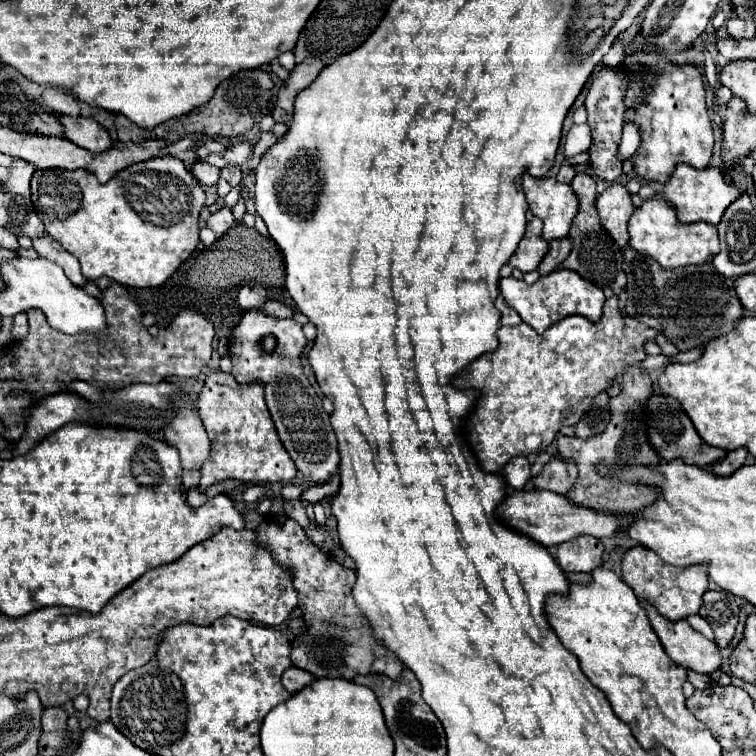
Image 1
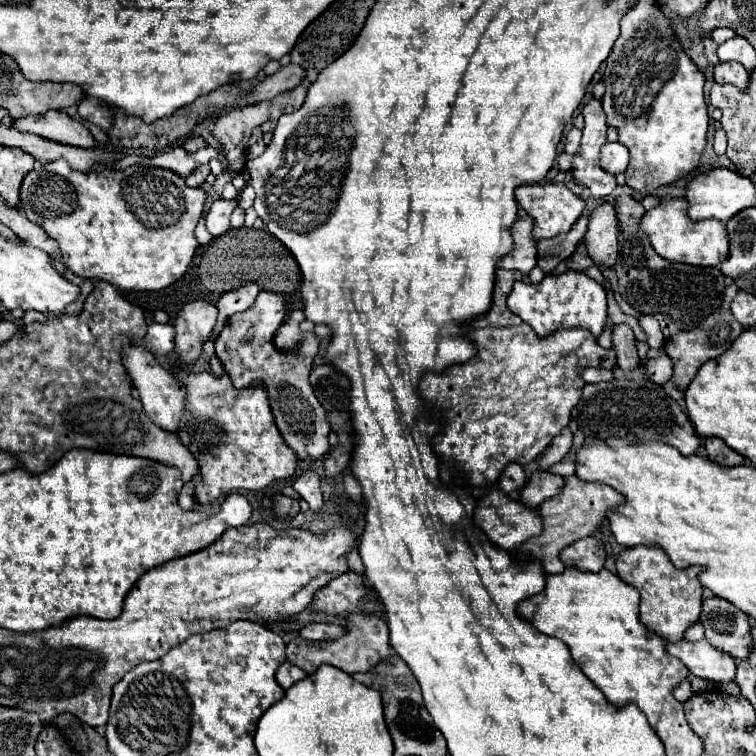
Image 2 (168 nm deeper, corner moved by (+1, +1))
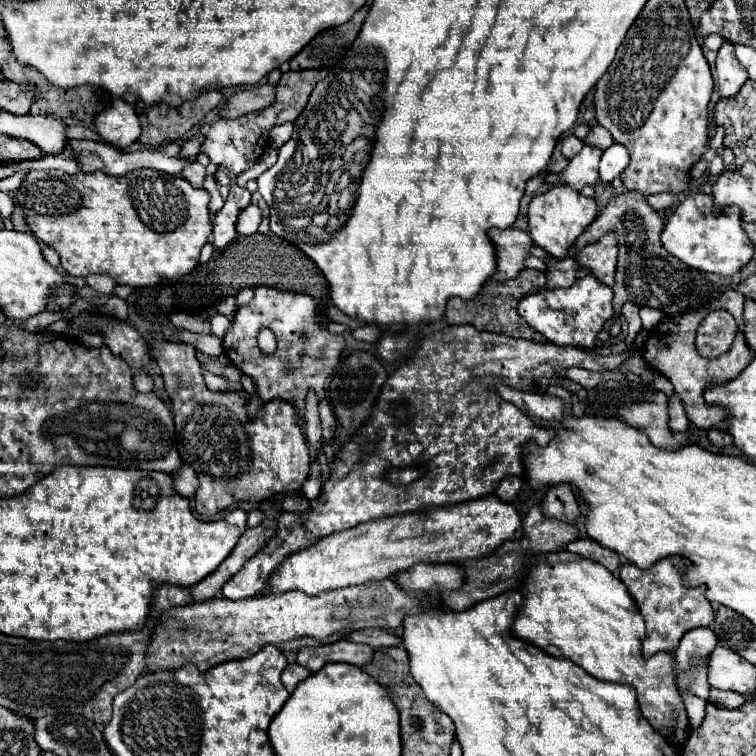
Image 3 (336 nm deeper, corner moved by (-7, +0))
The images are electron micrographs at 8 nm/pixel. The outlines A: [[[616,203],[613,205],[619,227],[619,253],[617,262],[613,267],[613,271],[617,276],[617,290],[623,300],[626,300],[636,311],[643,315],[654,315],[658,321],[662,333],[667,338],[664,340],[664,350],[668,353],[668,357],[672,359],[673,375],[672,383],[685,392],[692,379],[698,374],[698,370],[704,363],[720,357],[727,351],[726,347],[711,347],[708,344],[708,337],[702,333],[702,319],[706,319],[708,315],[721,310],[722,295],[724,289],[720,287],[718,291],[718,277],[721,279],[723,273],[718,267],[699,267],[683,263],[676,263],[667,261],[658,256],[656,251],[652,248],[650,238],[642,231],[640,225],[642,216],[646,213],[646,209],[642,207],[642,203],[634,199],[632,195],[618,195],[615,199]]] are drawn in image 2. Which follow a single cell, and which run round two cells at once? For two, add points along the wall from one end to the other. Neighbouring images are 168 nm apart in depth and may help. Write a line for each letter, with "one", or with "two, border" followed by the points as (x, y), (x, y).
A: two, border (699, 323), (693, 327), (687, 327), (675, 334), (666, 336)

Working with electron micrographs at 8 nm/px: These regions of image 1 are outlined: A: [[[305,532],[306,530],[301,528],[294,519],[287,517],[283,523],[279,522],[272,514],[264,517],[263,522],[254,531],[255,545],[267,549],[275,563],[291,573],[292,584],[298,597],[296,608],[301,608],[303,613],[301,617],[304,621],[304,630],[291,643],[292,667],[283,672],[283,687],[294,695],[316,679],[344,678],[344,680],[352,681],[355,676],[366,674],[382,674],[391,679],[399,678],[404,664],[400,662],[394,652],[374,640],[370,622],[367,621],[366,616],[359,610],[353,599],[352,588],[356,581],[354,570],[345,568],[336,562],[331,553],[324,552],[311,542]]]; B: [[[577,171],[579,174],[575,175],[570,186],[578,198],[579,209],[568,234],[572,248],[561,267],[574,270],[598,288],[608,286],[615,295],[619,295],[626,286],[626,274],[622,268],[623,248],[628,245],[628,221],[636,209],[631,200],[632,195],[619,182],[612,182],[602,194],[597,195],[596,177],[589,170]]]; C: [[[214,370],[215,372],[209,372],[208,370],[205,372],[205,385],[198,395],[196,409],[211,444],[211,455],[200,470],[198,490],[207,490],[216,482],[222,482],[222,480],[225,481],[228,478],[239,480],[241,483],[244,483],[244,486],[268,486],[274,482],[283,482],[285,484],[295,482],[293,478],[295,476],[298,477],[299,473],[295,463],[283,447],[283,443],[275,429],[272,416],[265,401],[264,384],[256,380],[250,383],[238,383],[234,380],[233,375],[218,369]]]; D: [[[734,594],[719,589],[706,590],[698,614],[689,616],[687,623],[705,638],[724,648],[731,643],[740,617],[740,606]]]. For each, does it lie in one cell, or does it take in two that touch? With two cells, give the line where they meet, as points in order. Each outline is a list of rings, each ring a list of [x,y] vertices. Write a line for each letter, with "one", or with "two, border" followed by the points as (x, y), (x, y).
A: two, border (292, 667), (295, 666), (308, 671), (315, 679)
B: two, border (598, 195), (595, 198), (594, 206), (600, 222), (612, 239), (622, 248)
C: one
D: two, border (697, 614), (710, 626), (714, 640)

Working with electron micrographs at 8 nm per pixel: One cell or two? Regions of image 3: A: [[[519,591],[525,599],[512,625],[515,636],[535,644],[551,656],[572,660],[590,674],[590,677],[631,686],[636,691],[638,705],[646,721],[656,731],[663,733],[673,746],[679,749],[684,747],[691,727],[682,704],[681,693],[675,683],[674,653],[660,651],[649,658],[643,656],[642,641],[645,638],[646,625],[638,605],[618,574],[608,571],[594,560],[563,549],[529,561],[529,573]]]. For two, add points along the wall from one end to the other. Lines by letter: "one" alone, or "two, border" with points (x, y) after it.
A: one

